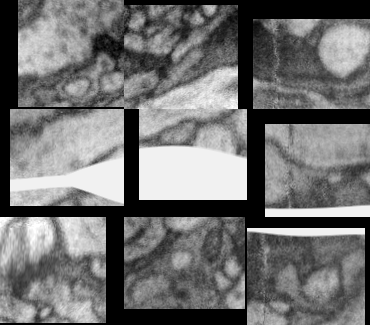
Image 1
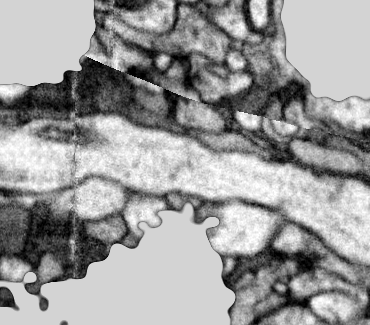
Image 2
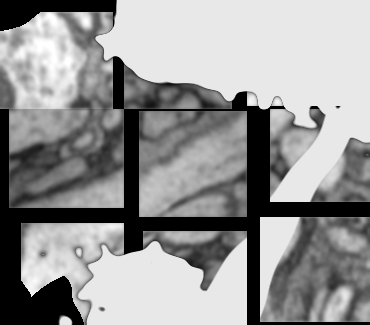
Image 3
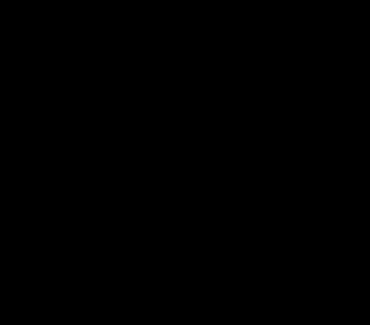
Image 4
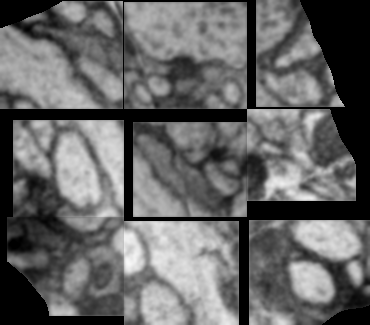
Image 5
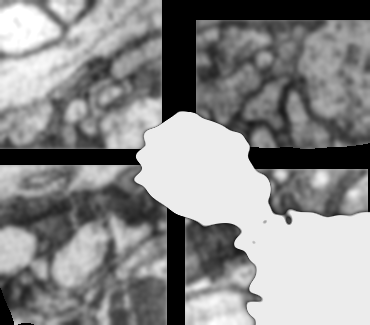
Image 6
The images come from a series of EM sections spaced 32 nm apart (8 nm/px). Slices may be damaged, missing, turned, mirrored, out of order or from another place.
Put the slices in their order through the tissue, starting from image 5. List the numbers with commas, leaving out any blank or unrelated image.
5, 3, 6, 2, 1

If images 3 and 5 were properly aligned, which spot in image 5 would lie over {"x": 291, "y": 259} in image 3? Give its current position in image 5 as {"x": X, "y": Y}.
{"x": 54, "y": 222}

